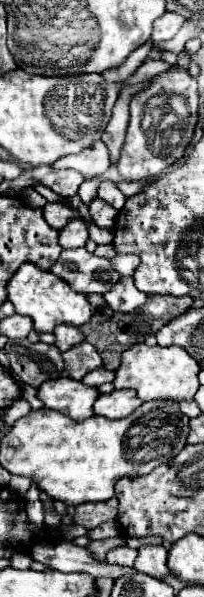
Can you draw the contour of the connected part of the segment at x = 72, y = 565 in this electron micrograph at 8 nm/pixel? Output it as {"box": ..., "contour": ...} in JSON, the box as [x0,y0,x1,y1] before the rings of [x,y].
{"box":[32,542,136,580],"contour":[[[74,542],[60,544],[36,544],[32,548],[32,558],[42,562],[44,566],[58,572],[88,572],[96,578],[112,578],[118,580],[124,574],[136,574],[136,568],[118,568],[116,564],[96,560],[94,552],[88,548],[76,546]]]}

